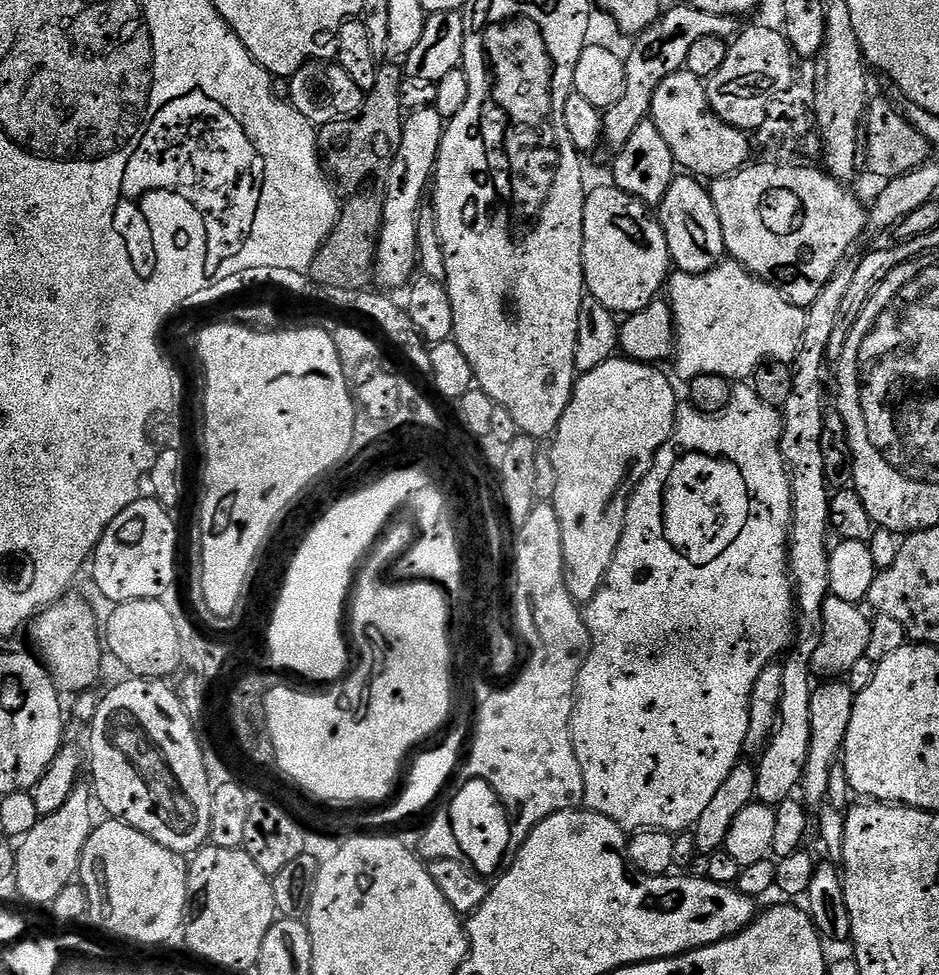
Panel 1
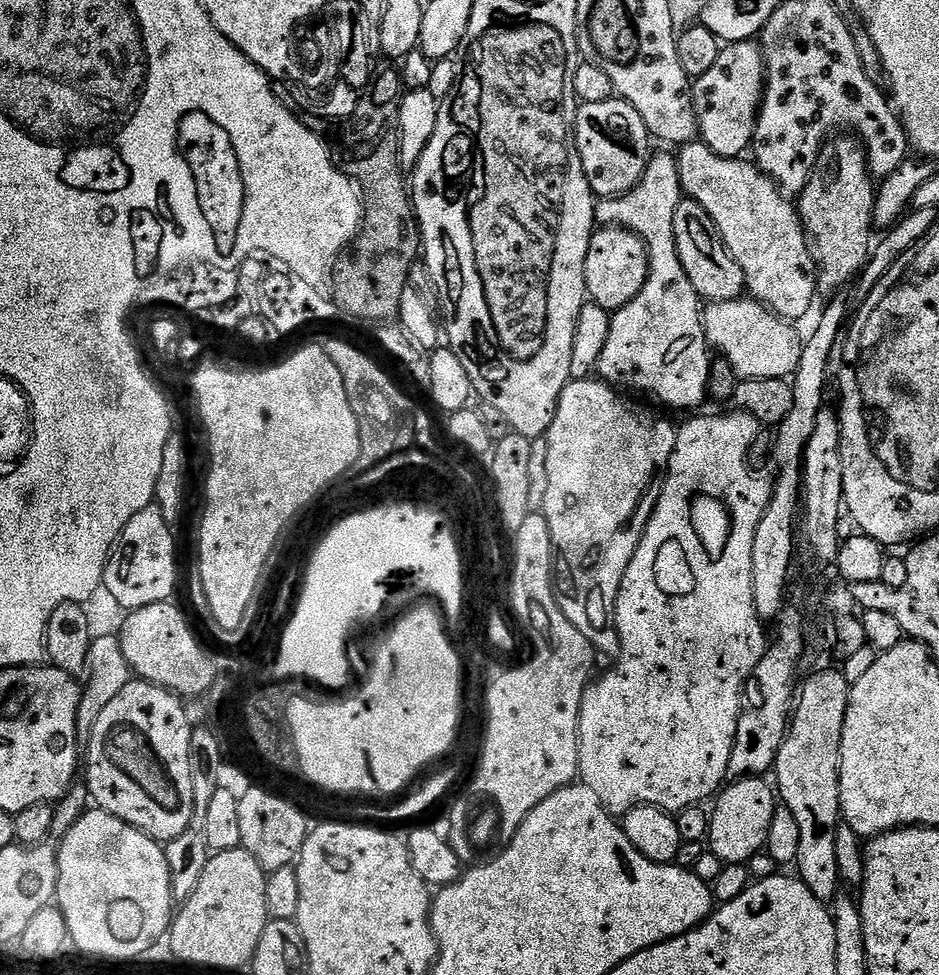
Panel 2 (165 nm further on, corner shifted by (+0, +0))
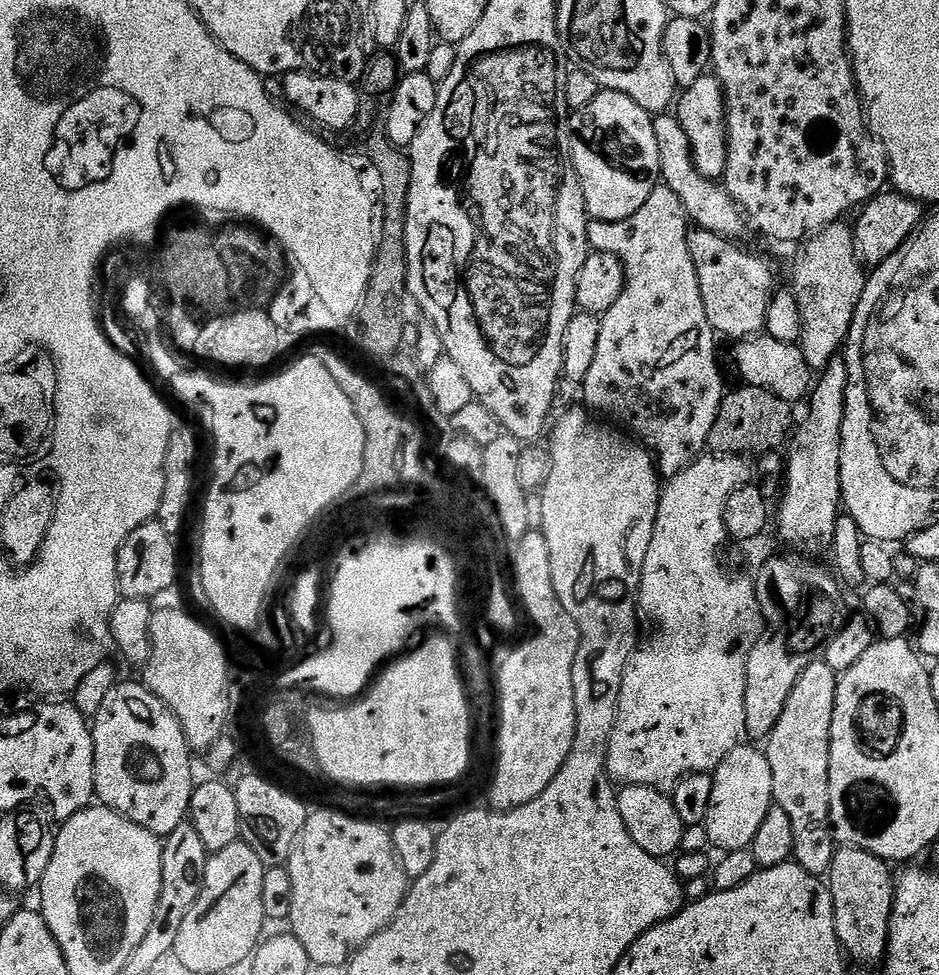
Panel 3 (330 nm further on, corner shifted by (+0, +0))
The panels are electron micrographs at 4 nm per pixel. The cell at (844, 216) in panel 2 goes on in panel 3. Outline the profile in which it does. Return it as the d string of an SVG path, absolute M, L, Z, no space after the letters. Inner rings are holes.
M844 222L831 224L821 232L812 233L799 248L800 253L792 264L790 285L800 311L798 343L808 367L823 370L843 349L850 334L858 302L864 293L866 268L856 255L856 233L849 225L847 228Z

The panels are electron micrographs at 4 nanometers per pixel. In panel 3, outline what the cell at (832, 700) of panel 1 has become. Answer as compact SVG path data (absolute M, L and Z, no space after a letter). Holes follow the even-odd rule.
M823 659L802 670L802 678L790 690L782 718L766 737L766 755L774 778L775 807L786 810L794 829L792 860L810 874L827 877L838 845L830 822L830 734L834 722L838 674Z

